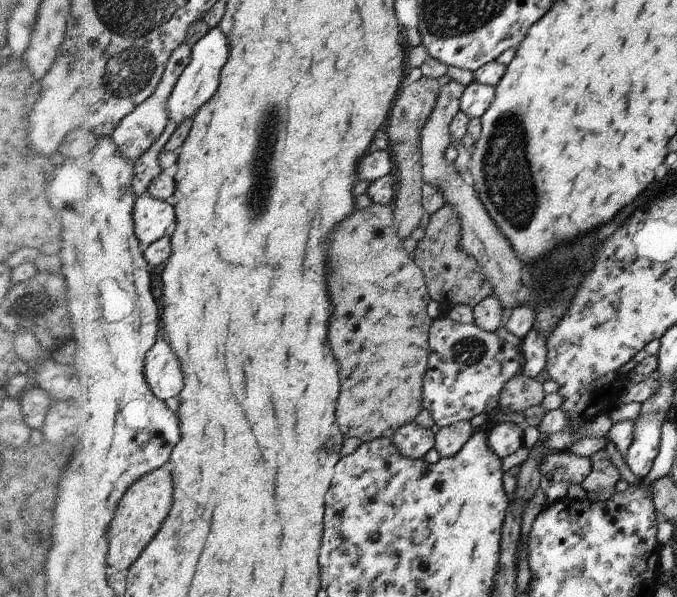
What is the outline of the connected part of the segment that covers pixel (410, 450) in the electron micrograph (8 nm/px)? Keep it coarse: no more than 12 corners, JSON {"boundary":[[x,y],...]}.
{"boundary":[[414,421],[390,440],[404,456],[424,459],[434,448],[432,429]]}

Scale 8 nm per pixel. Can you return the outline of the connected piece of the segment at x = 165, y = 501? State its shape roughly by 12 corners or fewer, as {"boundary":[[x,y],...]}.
{"boundary":[[172,472],[128,490],[110,530],[112,571],[130,570],[174,508]]}

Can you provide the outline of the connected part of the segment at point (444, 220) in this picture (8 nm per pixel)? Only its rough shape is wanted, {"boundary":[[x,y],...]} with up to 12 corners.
{"boundary":[[430,215],[415,264],[442,308],[474,308],[495,291],[460,246],[460,219]]}

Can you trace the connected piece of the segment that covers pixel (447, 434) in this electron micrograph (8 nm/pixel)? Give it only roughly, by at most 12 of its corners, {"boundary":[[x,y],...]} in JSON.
{"boundary":[[470,421],[437,428],[436,451],[451,459],[474,437]]}

